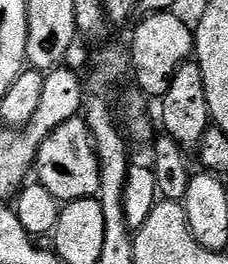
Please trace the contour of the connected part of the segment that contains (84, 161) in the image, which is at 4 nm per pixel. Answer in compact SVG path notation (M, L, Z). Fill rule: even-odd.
M75 117L64 121L46 138L44 145L38 149L36 160L36 179L43 183L59 201L69 201L72 199L88 199L98 194L100 185L100 165L98 164L98 155L94 151L94 138L90 136L90 127L86 124L85 118Z

